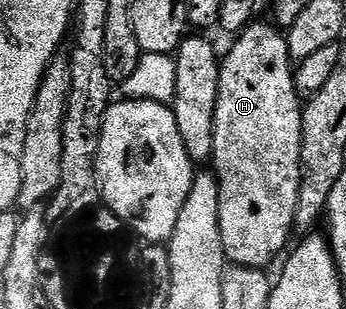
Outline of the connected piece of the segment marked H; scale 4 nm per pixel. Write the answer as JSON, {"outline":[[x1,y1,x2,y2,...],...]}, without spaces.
{"outline":[[251,22,237,36,238,39,230,47,227,55,220,59,220,85,216,97,216,117,214,118,214,153,212,156,213,170,218,180,218,212,220,213,220,237,224,241,224,253,227,260,236,267,260,267,269,268,269,263,281,253,287,250,286,242,290,239,290,231,295,230,294,218,298,208,300,197,300,185,302,184,302,108,303,100,297,89,294,88,294,67,290,57,290,50,286,44,285,34,273,22]]}

